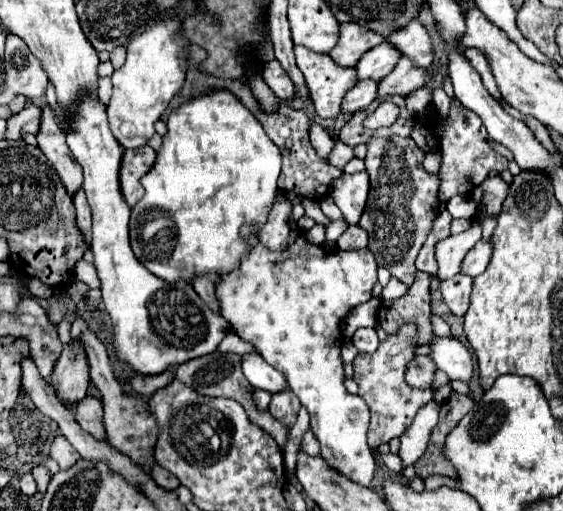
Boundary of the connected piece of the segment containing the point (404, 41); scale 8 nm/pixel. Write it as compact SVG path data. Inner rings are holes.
M419 20L409 22L401 30L395 30L387 40L393 42L403 52L403 56L413 58L413 62L417 62L417 66L429 68L435 58L431 36Z

